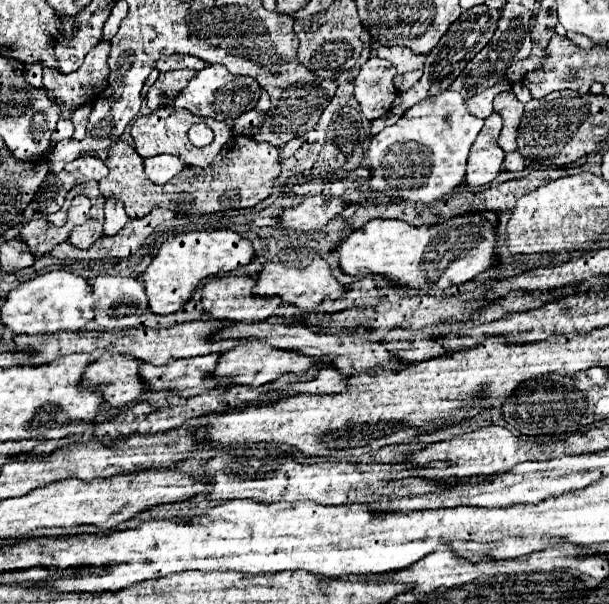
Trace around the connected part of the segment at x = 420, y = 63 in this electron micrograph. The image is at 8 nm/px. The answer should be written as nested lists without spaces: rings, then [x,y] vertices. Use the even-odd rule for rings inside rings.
[[[372,42],[372,50],[376,50],[376,56],[378,58],[390,60],[394,64],[394,68],[398,70],[398,74],[424,68],[424,62],[426,62],[426,56],[414,54],[406,46],[382,46],[382,44]]]

